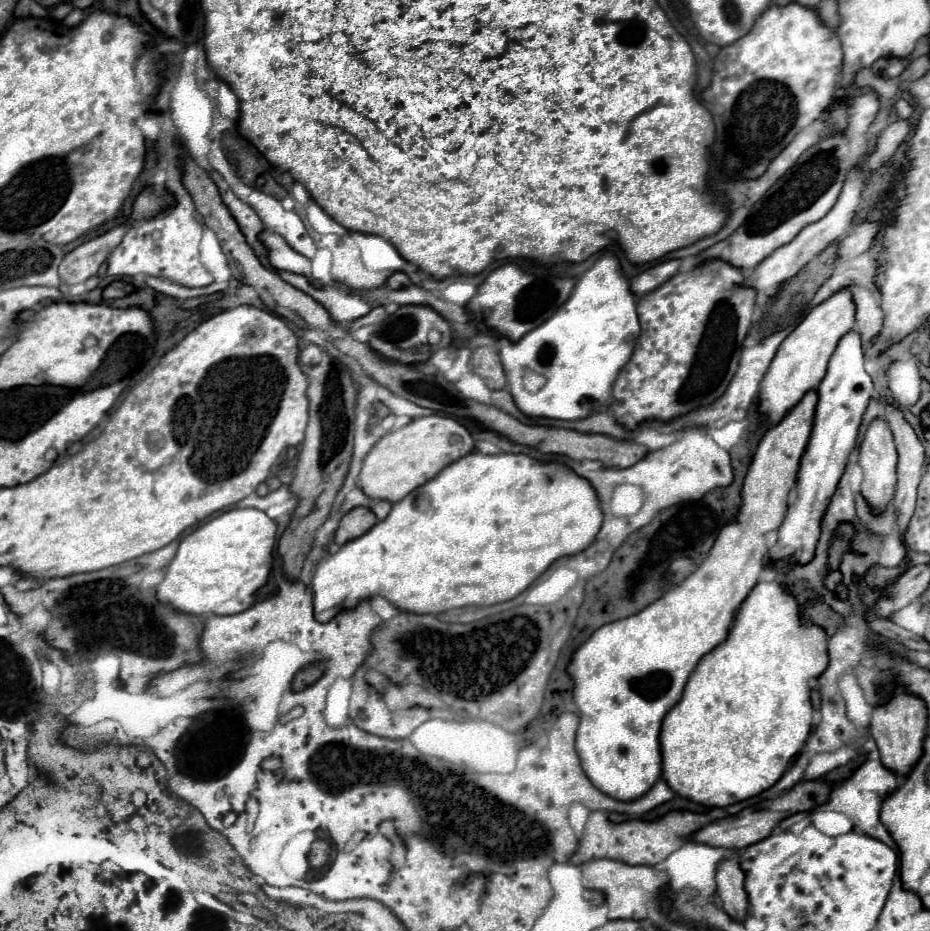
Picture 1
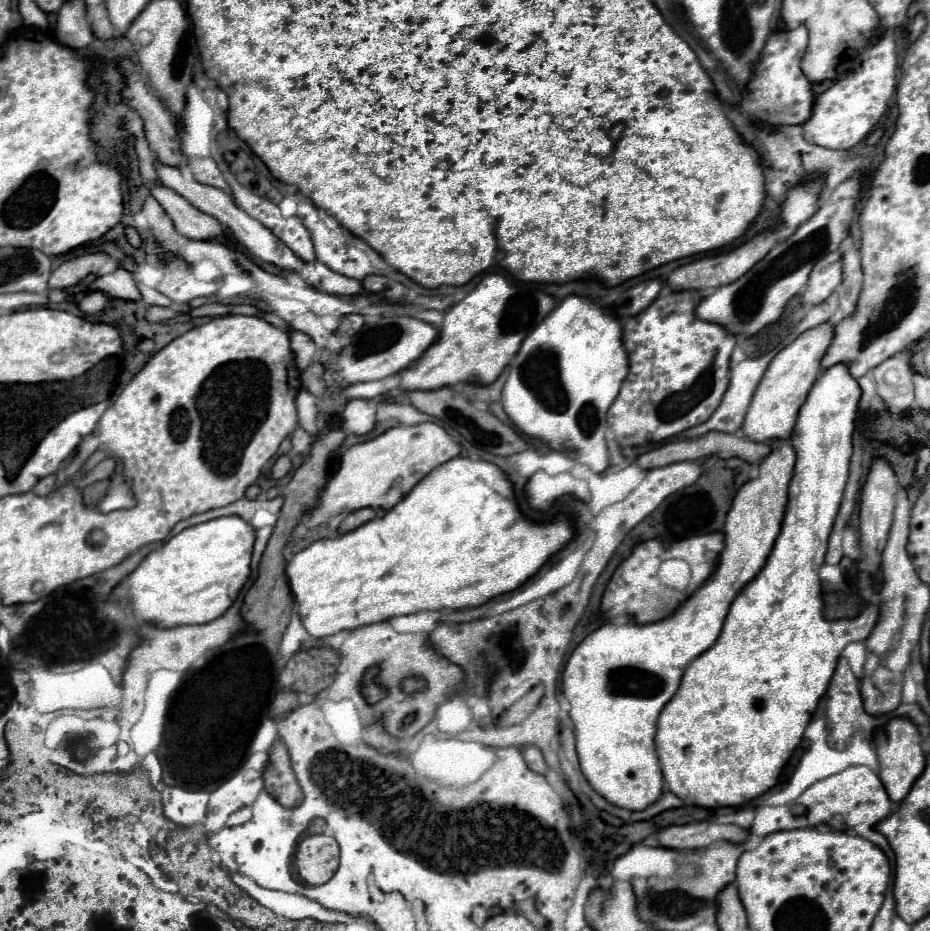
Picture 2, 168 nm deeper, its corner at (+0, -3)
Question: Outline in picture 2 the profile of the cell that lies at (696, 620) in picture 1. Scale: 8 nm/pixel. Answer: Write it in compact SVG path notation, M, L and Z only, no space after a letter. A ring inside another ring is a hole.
M775 441L773 451L759 465L759 477L745 483L733 499L731 511L727 513L725 521L725 549L719 555L713 577L703 587L699 587L669 619L649 625L605 623L589 633L571 653L563 671L563 695L571 703L569 717L575 725L579 765L589 785L609 803L629 811L643 811L663 795L665 783L653 743L657 717L665 703L675 695L685 667L717 641L731 601L765 565L765 559L771 553L781 529L793 467L793 447L789 447L785 441Z

